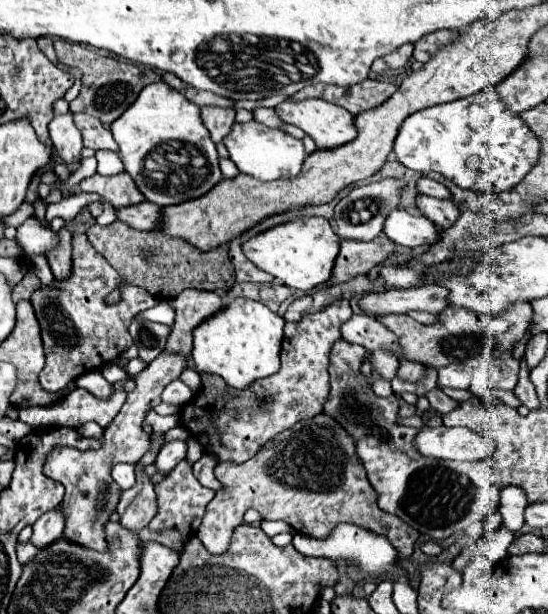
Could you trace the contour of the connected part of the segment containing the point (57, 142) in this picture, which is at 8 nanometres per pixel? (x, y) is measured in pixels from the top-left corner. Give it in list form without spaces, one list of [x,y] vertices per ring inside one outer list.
[[[73,114],[55,116],[49,124],[49,134],[55,146],[55,152],[63,158],[65,164],[79,164],[79,152],[83,148],[81,132],[73,124]]]

